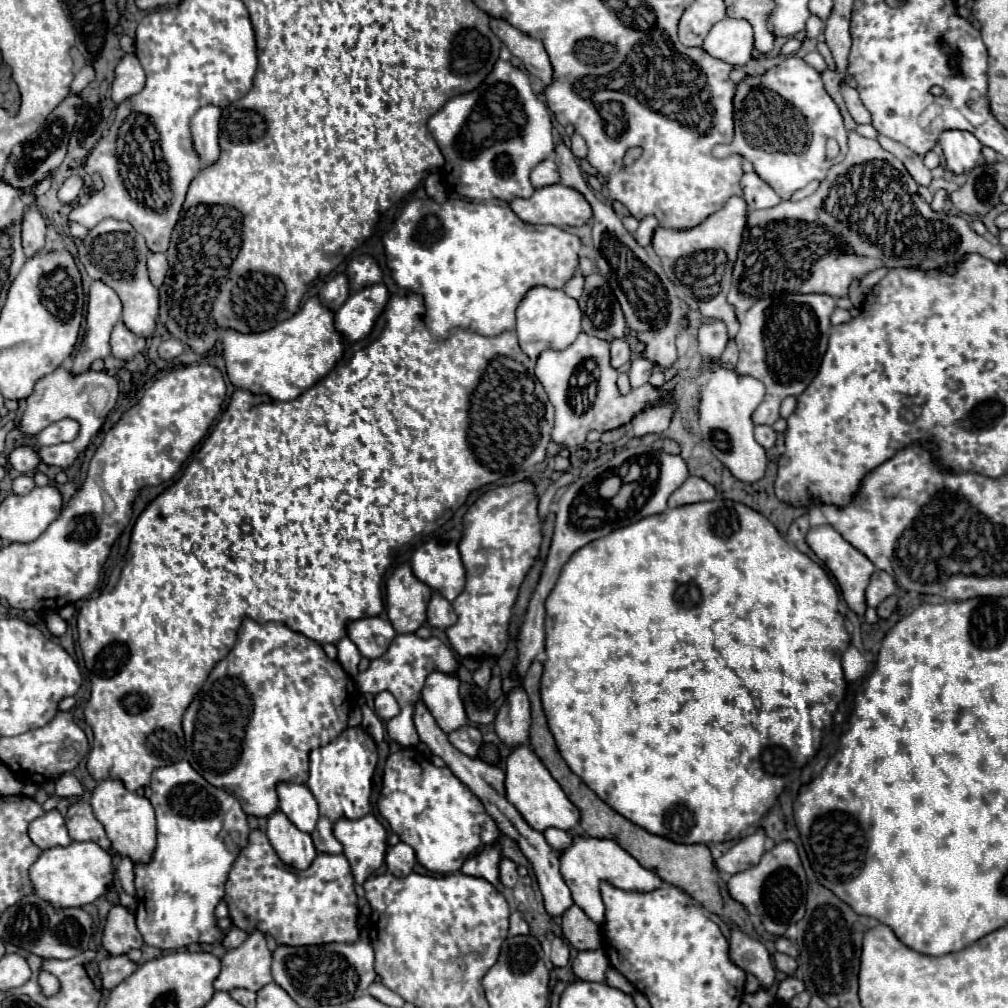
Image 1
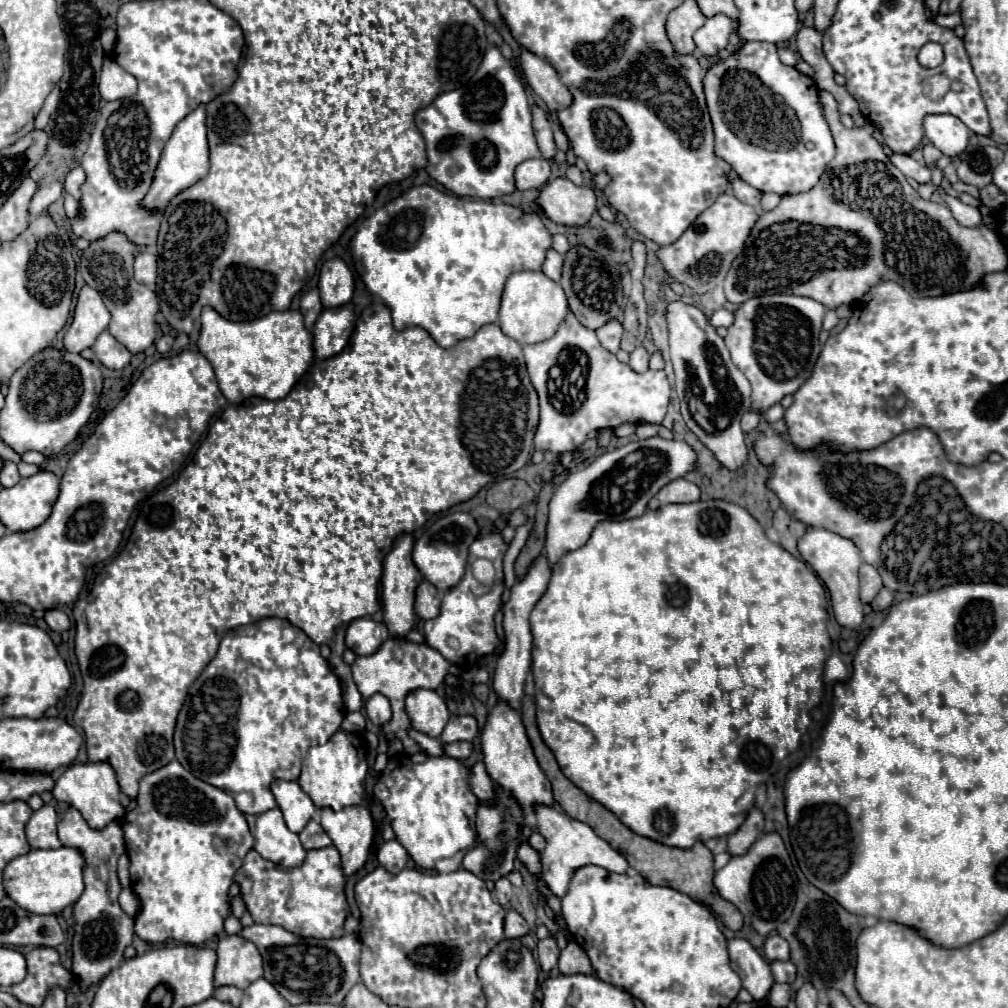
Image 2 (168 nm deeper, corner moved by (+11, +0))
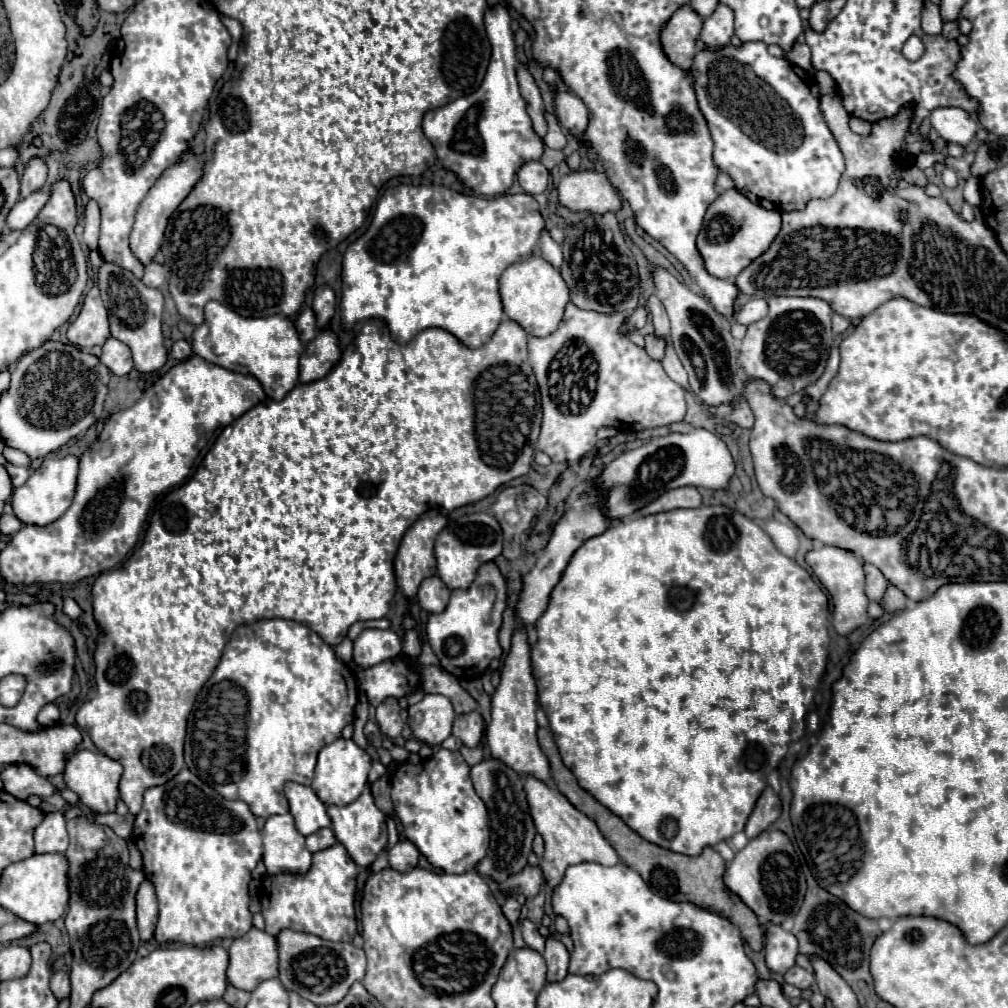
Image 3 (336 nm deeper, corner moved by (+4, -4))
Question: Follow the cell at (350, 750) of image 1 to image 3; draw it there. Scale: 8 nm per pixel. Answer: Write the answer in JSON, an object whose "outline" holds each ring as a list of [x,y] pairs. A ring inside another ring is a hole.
{"outline":[[[337,738],[335,742],[331,742],[329,746],[325,746],[319,752],[311,788],[315,790],[315,794],[319,796],[319,800],[323,804],[327,804],[327,806],[347,806],[361,796],[361,792],[367,784],[369,770],[371,770],[369,754],[363,748],[359,748],[353,740]]]}

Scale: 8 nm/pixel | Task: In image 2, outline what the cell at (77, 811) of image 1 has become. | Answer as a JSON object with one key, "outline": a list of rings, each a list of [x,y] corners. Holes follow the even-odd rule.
{"outline":[[[66,808],[58,816],[58,838],[62,846],[80,850],[84,856],[84,892],[74,904],[74,938],[72,938],[72,974],[80,990],[98,984],[110,970],[124,960],[126,946],[132,944],[132,918],[120,908],[118,894],[120,882],[116,876],[116,860],[126,852],[124,834],[118,822],[108,824],[104,830],[92,830],[76,808]]]}

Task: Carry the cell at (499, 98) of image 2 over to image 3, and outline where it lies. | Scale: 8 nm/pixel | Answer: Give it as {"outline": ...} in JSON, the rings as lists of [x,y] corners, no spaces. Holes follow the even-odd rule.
{"outline":[[[497,4],[485,12],[485,30],[493,52],[481,86],[473,94],[429,110],[423,118],[423,132],[433,144],[443,168],[453,172],[479,196],[505,194],[511,188],[517,170],[531,160],[541,160],[545,148],[543,140],[533,130],[527,104],[519,90],[515,42],[509,24],[511,18],[505,6]]]}

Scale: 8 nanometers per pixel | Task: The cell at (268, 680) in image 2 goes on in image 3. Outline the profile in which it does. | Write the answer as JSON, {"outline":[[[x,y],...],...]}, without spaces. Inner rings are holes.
{"outline":[[[273,618],[273,620],[259,620],[259,622],[253,622],[253,624],[247,624],[247,626],[239,626],[233,632],[229,644],[225,646],[223,656],[221,656],[221,662],[215,668],[213,676],[205,682],[203,690],[199,692],[199,696],[195,700],[195,706],[193,706],[193,712],[189,716],[189,722],[187,722],[187,738],[185,738],[185,764],[187,764],[187,768],[193,774],[197,774],[199,778],[203,778],[203,782],[207,782],[219,794],[223,794],[223,798],[247,802],[249,810],[255,816],[267,818],[267,816],[273,816],[273,814],[287,814],[289,812],[289,804],[287,804],[287,798],[283,794],[285,782],[291,780],[291,782],[299,782],[299,784],[309,784],[311,778],[313,778],[313,768],[315,768],[317,752],[327,742],[333,742],[335,738],[339,738],[341,736],[341,730],[347,724],[353,722],[353,710],[355,710],[357,694],[359,694],[357,682],[353,682],[353,680],[355,680],[355,674],[341,660],[335,658],[333,648],[327,646],[313,630],[309,630],[307,626],[303,626],[299,622]]]}

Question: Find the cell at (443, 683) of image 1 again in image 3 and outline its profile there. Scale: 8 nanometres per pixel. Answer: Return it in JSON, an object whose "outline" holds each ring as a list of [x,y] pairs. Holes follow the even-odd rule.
{"outline":[[[425,694],[421,702],[409,706],[407,714],[413,736],[429,746],[439,746],[451,734],[455,720],[451,702],[441,694]]]}

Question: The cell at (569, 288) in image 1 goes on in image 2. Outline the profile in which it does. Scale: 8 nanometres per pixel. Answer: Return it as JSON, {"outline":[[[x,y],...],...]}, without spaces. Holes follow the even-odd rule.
{"outline":[[[548,250],[546,252],[546,260],[544,260],[544,264],[542,264],[542,272],[548,276],[548,278],[552,278],[552,280],[560,280],[560,272],[562,272],[562,262],[564,262],[564,258],[562,258],[562,254],[558,254],[556,250]]]}

